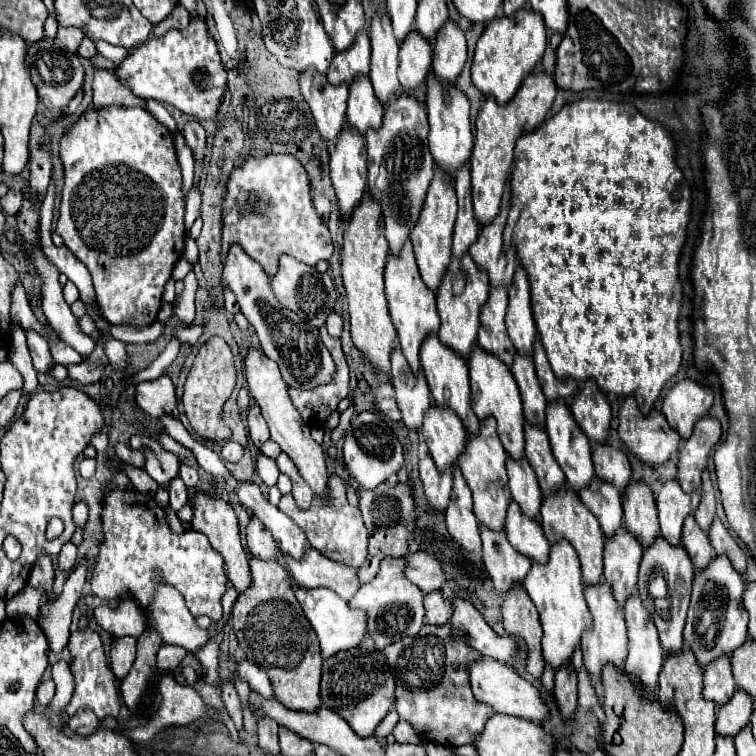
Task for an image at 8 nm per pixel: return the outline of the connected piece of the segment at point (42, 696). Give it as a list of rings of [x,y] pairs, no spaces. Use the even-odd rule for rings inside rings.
[[[48,678],[48,680],[42,680],[36,688],[36,700],[38,702],[50,702],[52,700],[52,694],[54,694],[54,682]]]

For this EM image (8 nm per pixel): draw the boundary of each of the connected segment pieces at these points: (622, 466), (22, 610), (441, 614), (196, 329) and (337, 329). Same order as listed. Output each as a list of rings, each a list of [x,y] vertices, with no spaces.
[[[608,442],[594,444],[592,462],[596,468],[596,476],[616,484],[618,490],[624,490],[628,486],[632,470],[630,470],[630,462],[628,462],[626,454],[620,448],[616,448]]]
[[[26,586],[26,590],[16,594],[14,600],[6,602],[8,616],[12,616],[12,614],[28,614],[32,618],[38,618],[40,596],[42,596],[42,590],[32,590],[32,586]]]
[[[446,592],[426,594],[426,622],[428,624],[446,624],[452,616],[452,598]]]
[[[180,326],[180,328],[176,328],[174,336],[178,336],[182,344],[186,344],[186,342],[196,344],[200,340],[202,332],[204,332],[204,326]]]
[[[332,312],[332,314],[328,316],[328,320],[326,320],[328,334],[330,334],[332,338],[340,338],[340,334],[342,334],[342,326],[344,326],[342,316],[340,316],[340,314],[336,314],[336,312]]]

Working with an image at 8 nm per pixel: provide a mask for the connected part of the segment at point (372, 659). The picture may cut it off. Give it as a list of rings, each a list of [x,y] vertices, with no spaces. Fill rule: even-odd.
[[[352,648],[352,650],[342,650],[340,654],[334,654],[332,658],[324,660],[322,704],[332,710],[338,710],[348,720],[352,730],[362,738],[374,734],[376,726],[390,712],[394,702],[396,702],[396,682],[384,652]]]

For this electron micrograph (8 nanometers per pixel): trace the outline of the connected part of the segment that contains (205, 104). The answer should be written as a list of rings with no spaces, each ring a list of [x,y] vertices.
[[[200,16],[192,18],[186,30],[170,30],[164,36],[134,48],[114,74],[134,96],[168,102],[198,120],[218,120],[218,106],[226,88],[226,72],[220,64],[220,54],[208,26]]]

